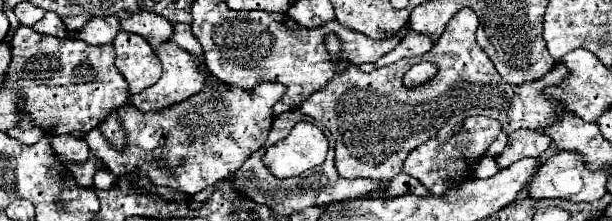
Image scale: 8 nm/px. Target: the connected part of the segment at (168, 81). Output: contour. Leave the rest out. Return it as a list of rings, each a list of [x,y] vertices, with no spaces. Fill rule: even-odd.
[[[168,41],[168,45],[162,45],[162,47],[156,49],[156,55],[158,55],[158,59],[162,63],[162,77],[150,89],[144,89],[142,93],[128,97],[128,103],[138,105],[138,109],[146,111],[146,113],[150,113],[150,111],[162,111],[166,107],[178,105],[178,103],[186,101],[188,97],[198,95],[204,89],[204,77],[198,71],[196,61],[194,61],[194,57],[190,57],[190,53],[186,53],[184,49],[180,49],[178,45],[174,45],[172,41]]]

